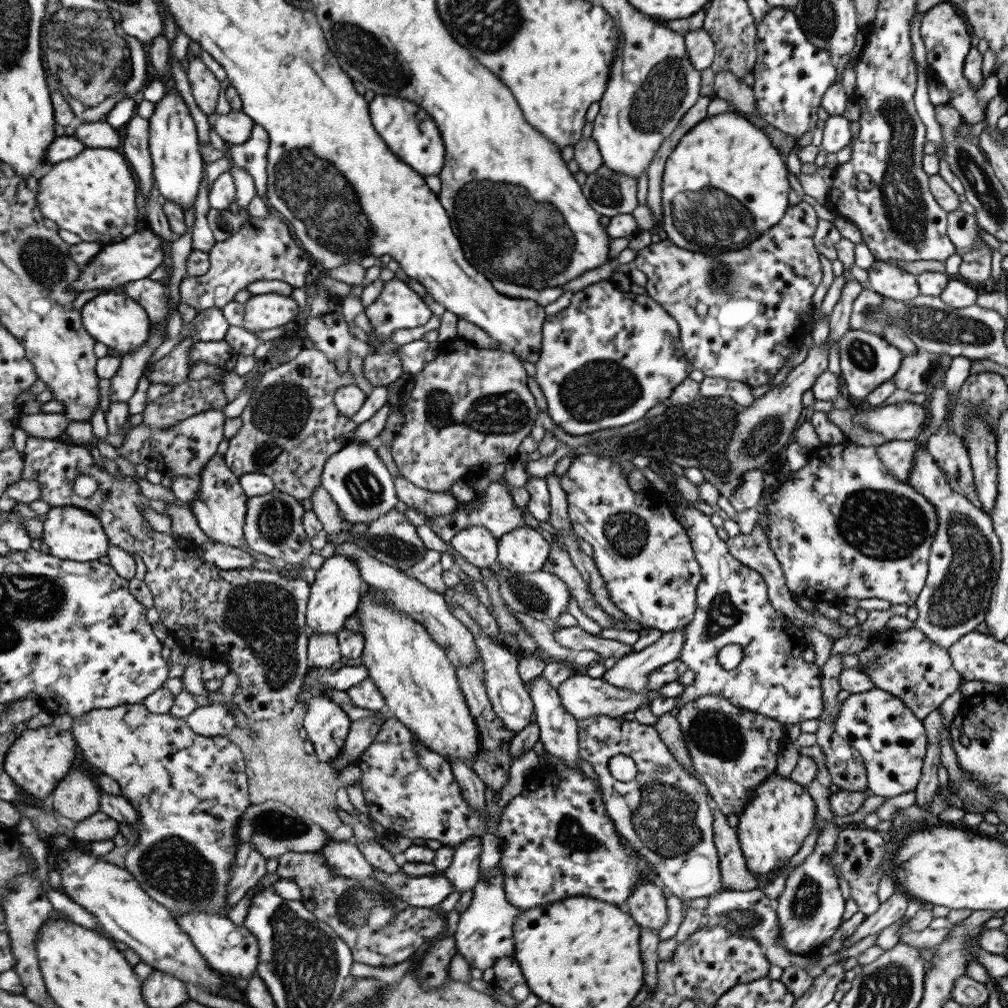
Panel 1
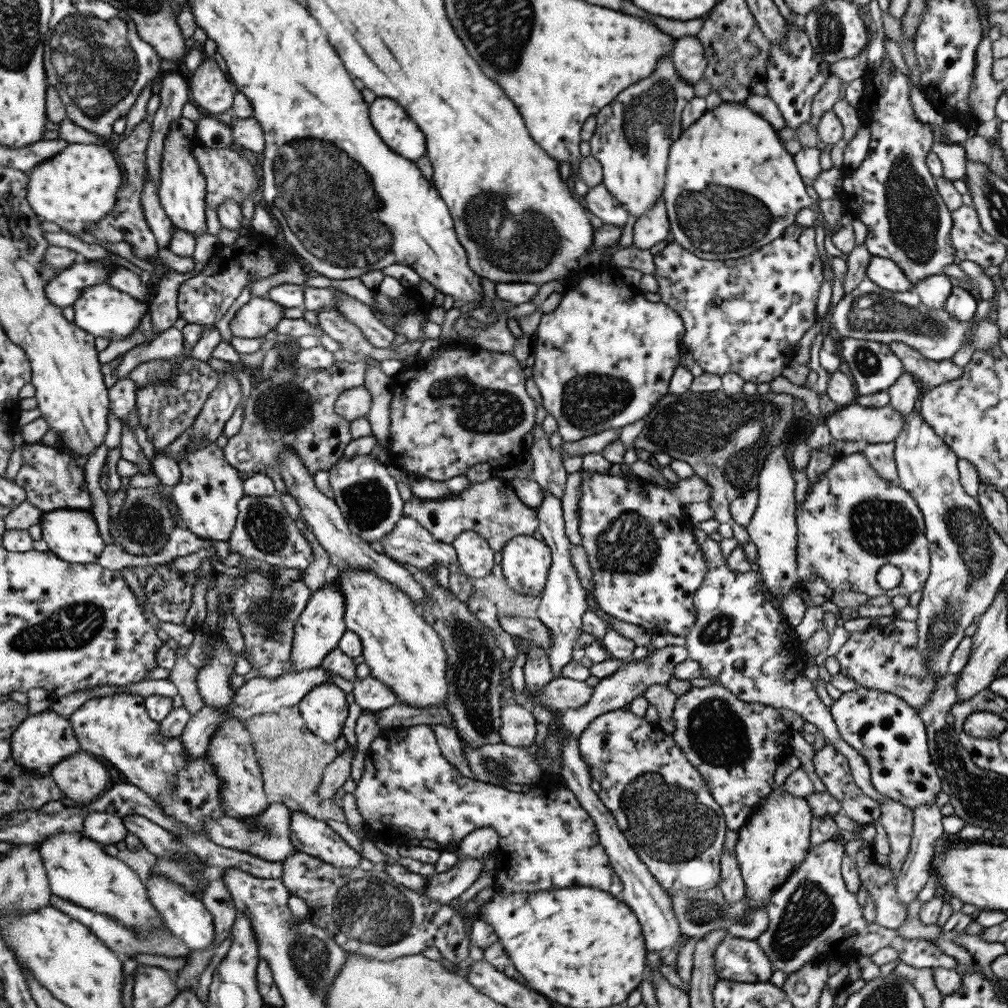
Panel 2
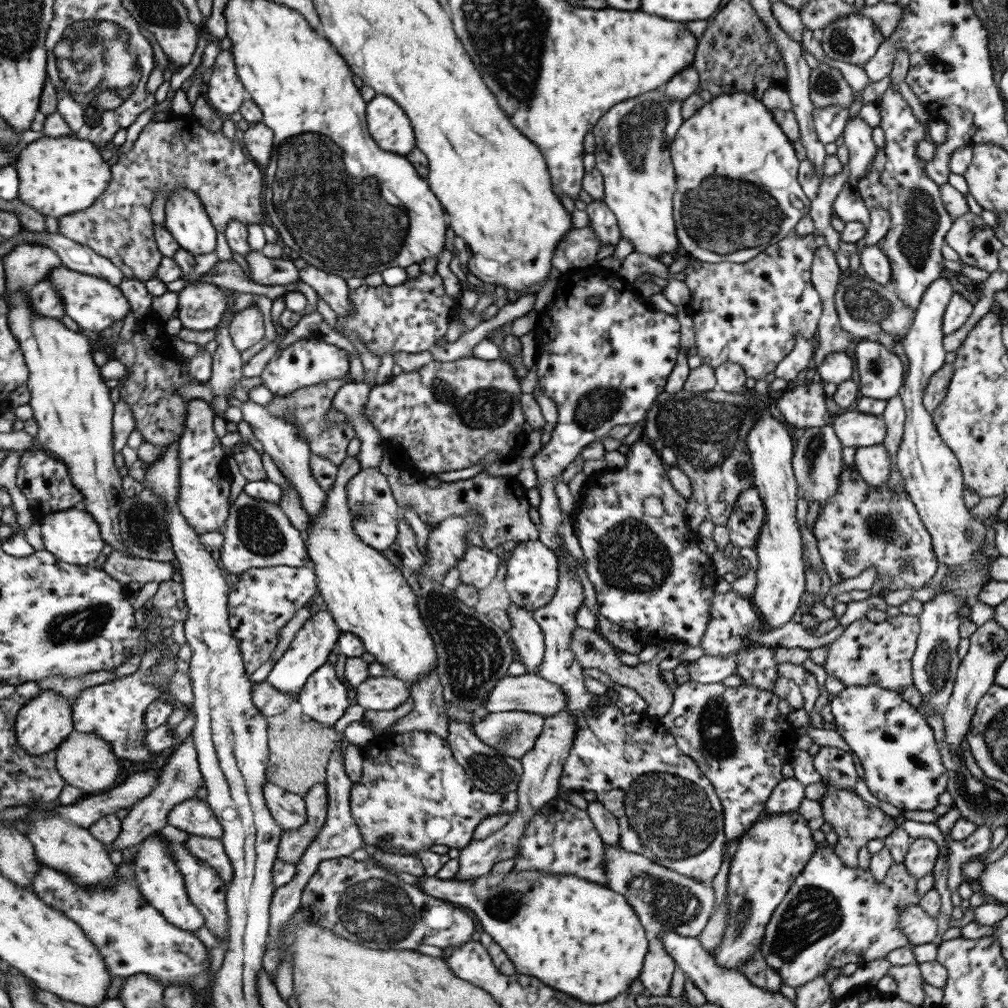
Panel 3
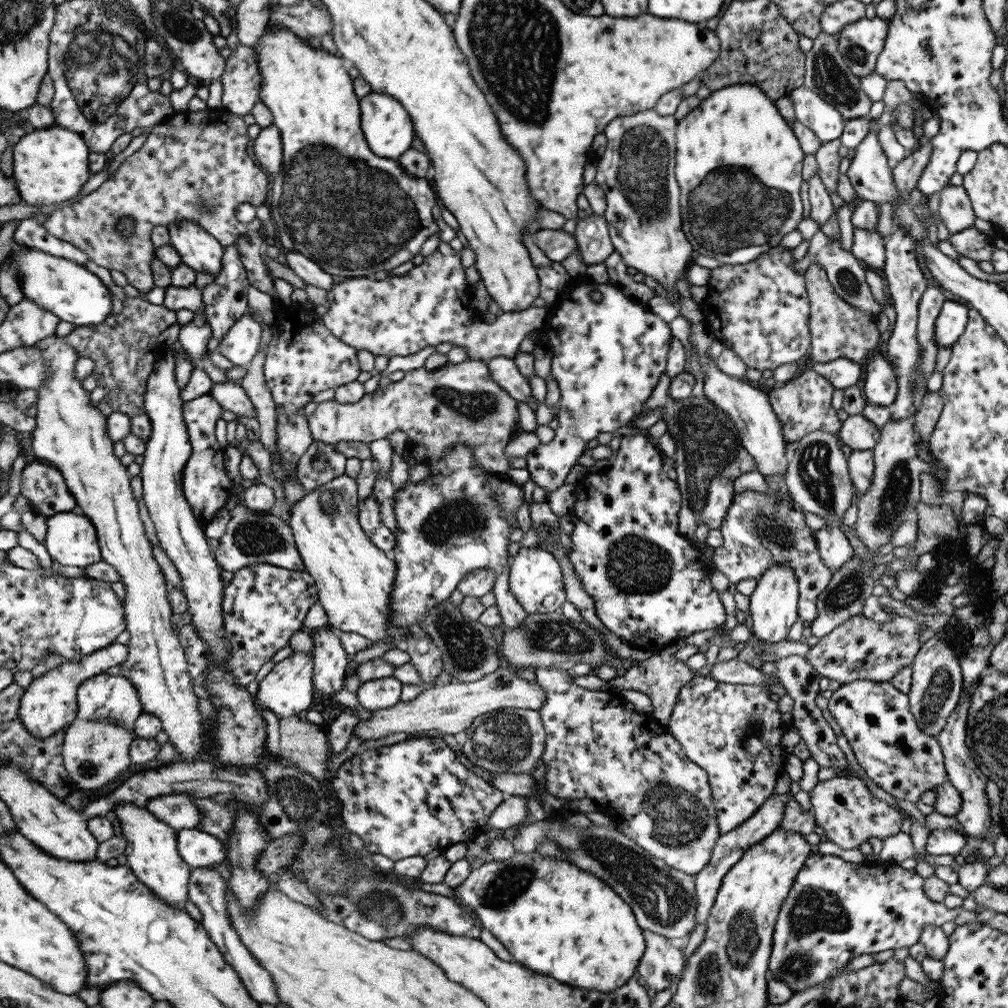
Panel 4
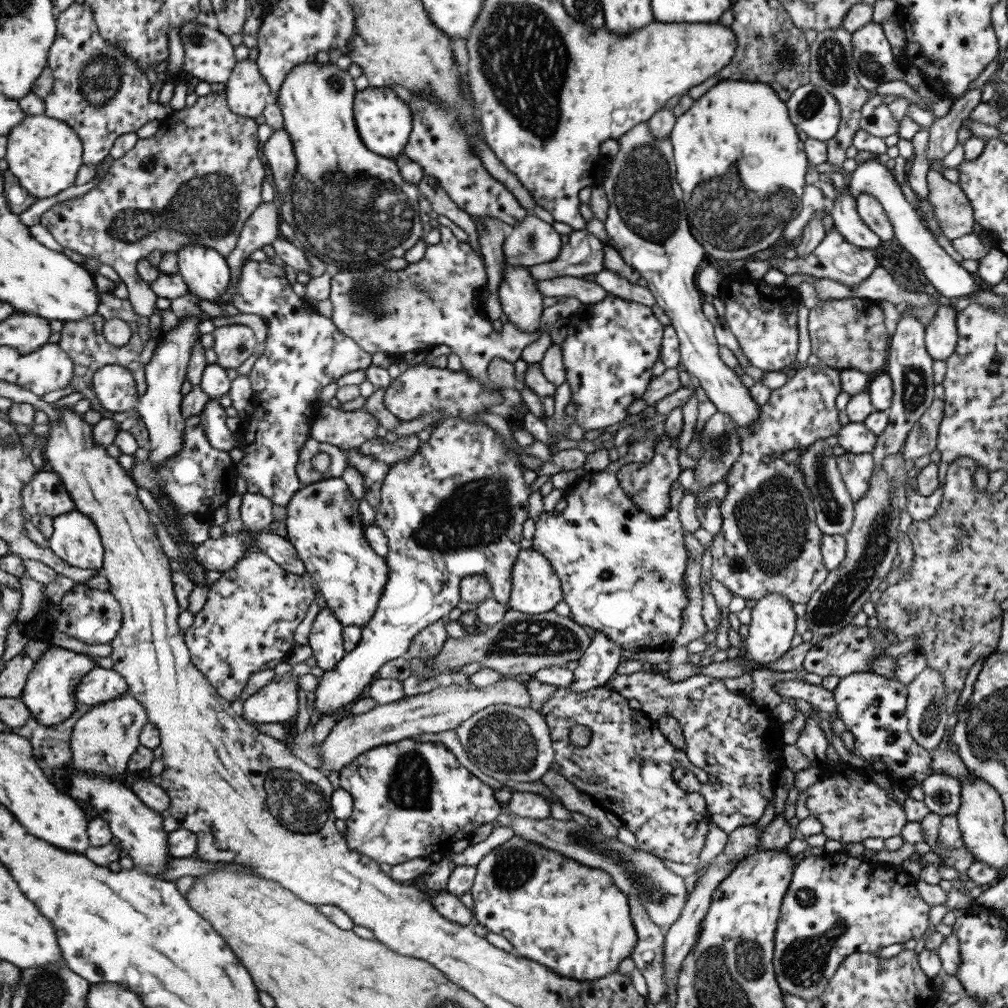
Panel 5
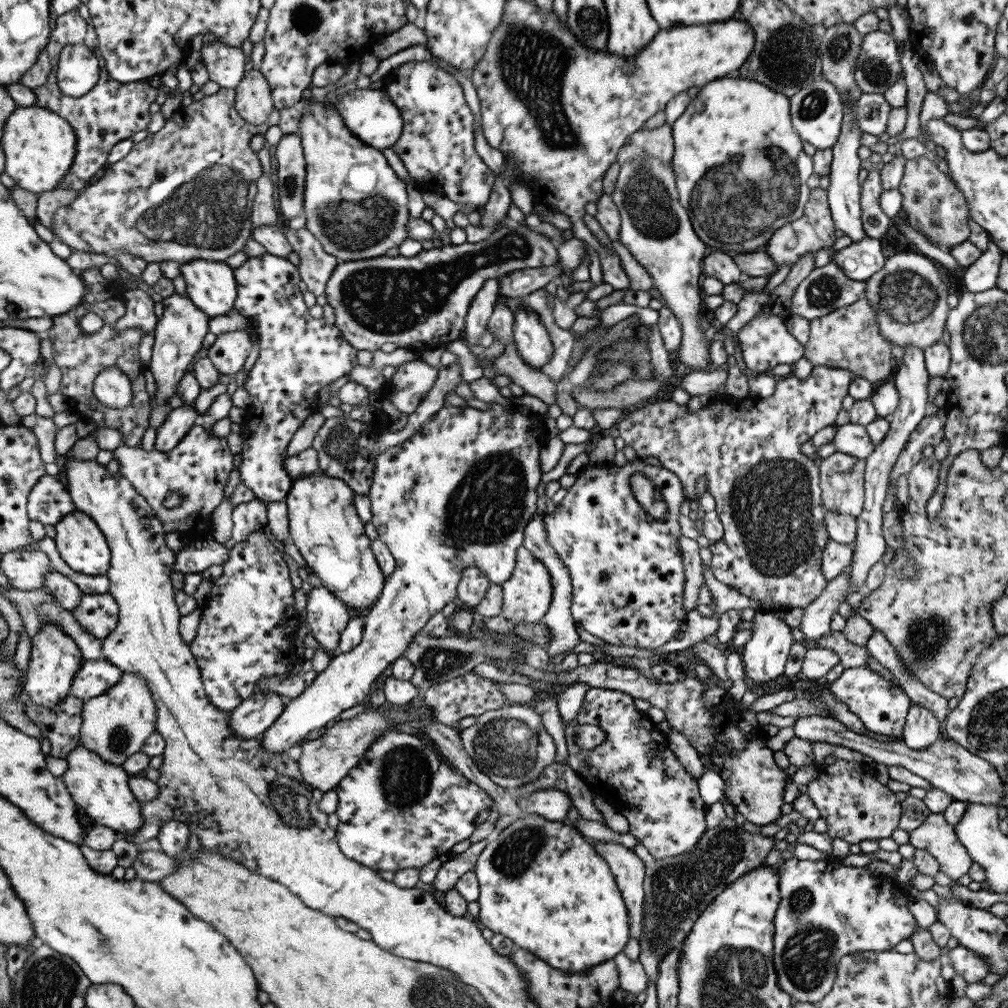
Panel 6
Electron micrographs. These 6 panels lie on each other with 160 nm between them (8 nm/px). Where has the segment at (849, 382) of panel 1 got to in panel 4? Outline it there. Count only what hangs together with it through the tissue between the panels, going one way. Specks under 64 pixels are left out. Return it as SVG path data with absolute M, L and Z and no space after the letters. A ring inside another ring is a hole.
M875 353L865 366L863 397L873 406L889 407L895 399L897 384L893 367L886 358Z

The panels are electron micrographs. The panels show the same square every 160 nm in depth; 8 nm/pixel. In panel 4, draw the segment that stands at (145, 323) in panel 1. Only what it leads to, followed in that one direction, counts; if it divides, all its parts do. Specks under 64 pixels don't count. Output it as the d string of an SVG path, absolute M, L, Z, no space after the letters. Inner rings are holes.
M13 241L17 248L9 252L3 265L9 261L17 270L24 288L24 296L38 302L45 310L53 311L64 322L79 327L103 325L113 312L111 290L97 274L72 260L35 250Z

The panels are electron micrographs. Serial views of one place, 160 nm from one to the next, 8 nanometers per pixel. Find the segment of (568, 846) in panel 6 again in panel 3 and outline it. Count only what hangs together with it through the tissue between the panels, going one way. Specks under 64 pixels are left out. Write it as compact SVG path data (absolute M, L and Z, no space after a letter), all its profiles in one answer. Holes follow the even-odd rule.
M523 869L519 870L517 873L511 870L510 872L497 875L491 875L491 872L489 872L467 881L453 881L452 879L439 880L436 877L429 878L429 876L422 875L419 876L419 884L417 884L417 888L421 889L421 892L424 892L427 896L450 902L470 913L477 921L478 929L487 934L495 943L497 943L501 948L501 951L503 951L503 953L507 955L507 958L513 963L517 973L541 980L541 982L549 986L549 988L559 990L559 992L563 992L563 994L569 994L569 996L573 996L573 998L579 1002L584 1002L585 1004L601 1004L602 1002L609 1001L618 996L618 994L628 990L629 984L631 984L636 977L638 978L639 973L641 972L642 962L647 953L647 933L641 926L637 915L634 914L634 910L629 904L627 904L625 898L620 894L613 892L609 887L601 887L597 883L589 882L572 875L547 876L541 875L541 873L537 873L537 871Z

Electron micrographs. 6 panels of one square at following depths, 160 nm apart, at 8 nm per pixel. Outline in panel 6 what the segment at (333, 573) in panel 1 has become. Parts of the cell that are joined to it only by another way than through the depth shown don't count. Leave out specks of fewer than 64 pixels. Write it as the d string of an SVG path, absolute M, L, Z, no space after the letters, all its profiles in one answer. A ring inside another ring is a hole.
M277 693L254 694L230 713L232 733L242 739L259 738L283 712L284 704Z

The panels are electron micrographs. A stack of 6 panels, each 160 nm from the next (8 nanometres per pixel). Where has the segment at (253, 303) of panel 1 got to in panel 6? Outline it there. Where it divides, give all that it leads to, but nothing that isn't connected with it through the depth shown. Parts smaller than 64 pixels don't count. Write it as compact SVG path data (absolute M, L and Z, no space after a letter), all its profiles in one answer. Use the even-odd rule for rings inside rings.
M239 330L219 334L213 346L208 349L208 358L219 370L220 375L233 376L233 372L241 370L247 354L251 350L249 338Z

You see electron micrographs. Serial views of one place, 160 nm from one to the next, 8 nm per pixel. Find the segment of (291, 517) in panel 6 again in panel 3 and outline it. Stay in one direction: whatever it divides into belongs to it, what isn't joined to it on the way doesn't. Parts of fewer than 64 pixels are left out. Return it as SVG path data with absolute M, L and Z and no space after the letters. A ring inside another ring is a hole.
M345 456L343 462L339 464L336 478L332 484L332 489L326 492L326 499L324 502L324 508L318 514L318 516L309 516L308 525L305 532L305 544L306 551L308 554L308 560L311 568L314 570L316 576L316 592L319 596L319 602L325 607L326 612L329 612L329 615L332 616L336 627L341 632L348 632L354 634L362 642L364 646L364 652L368 652L373 656L374 660L379 662L381 666L384 666L388 672L386 675L396 678L401 682L405 682L406 686L409 687L409 684L415 684L420 681L422 676L425 676L430 670L434 670L436 667L436 662L438 661L437 655L435 654L435 647L433 639L430 637L430 634L427 632L426 626L423 626L422 618L419 616L419 610L416 604L416 596L414 592L410 589L410 586L407 584L407 581L403 578L403 575L395 568L378 550L363 544L359 537L354 533L353 527L351 526L350 514L346 505L346 494L345 494L345 485L347 481L359 470L359 464L357 464L357 458L351 458L351 456Z

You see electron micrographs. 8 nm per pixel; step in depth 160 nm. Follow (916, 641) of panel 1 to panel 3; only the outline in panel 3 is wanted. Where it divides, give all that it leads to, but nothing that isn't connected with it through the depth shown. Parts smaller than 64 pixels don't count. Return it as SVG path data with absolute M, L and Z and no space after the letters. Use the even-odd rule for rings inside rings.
M897 615L873 624L857 619L847 625L843 632L828 646L825 664L821 666L827 675L837 678L845 686L877 685L901 693L912 686L910 660L916 647L919 632L918 617Z

